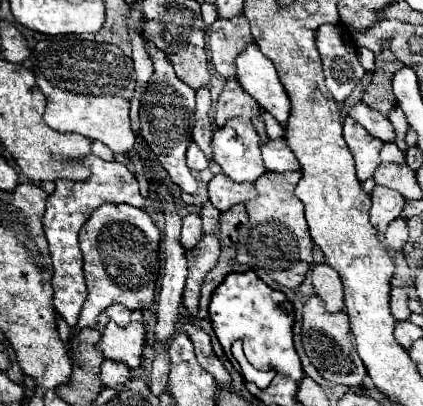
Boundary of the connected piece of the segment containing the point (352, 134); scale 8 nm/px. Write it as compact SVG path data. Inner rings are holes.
M352 118L344 120L344 138L346 144L356 160L356 176L360 182L374 176L376 168L380 166L380 150L384 146L382 140L374 138L366 132L360 124L356 124Z

